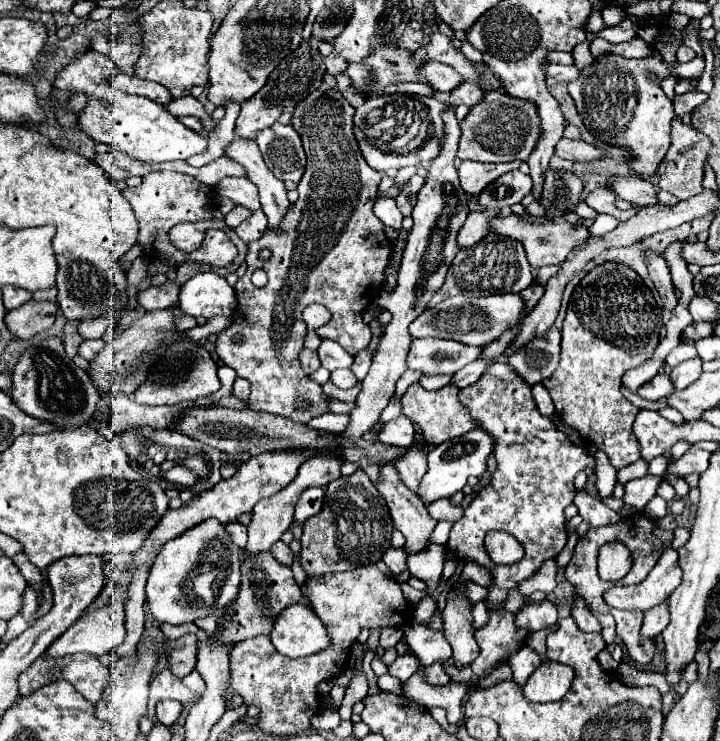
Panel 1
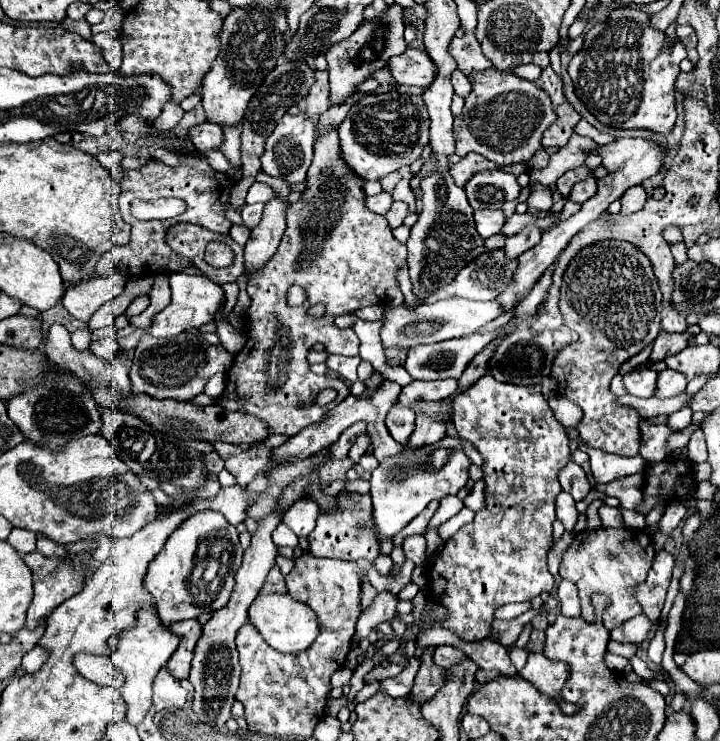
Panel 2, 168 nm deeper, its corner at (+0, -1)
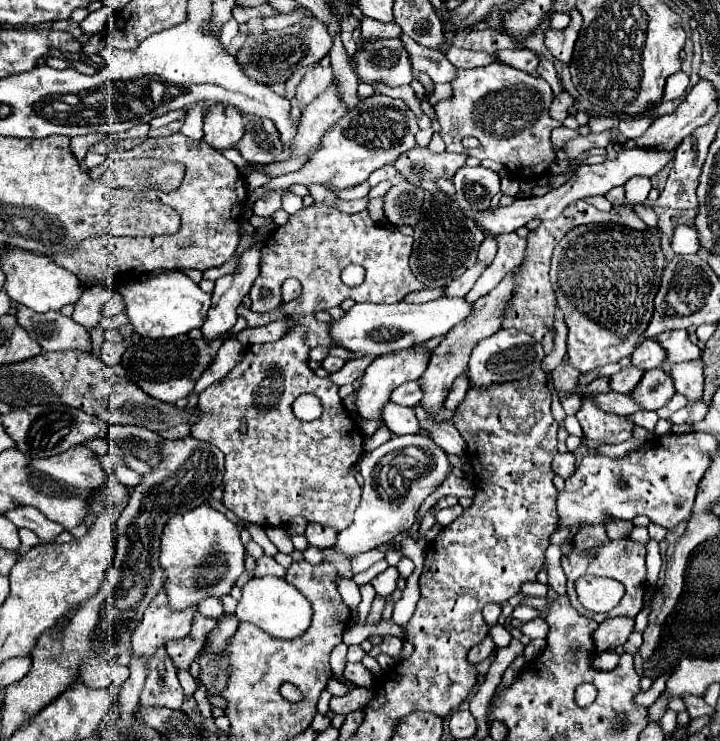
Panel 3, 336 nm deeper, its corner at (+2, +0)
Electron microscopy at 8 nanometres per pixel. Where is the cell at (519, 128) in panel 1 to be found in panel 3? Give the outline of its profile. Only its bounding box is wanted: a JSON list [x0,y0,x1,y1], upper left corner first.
[435,62,561,180]

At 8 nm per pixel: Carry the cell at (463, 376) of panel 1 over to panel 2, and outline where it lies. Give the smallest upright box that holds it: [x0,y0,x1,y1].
[399,379,459,405]

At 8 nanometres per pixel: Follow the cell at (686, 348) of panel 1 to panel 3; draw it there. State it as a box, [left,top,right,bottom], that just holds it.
[673,360,703,404]

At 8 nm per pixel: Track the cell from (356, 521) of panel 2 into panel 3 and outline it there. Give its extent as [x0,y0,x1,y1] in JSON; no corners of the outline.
[303,524,337,550]

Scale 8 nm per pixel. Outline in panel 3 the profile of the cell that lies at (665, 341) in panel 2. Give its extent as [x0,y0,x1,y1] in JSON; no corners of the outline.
[631,340,661,370]

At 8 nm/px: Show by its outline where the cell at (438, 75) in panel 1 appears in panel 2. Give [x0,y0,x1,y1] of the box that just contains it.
[391,47,437,89]

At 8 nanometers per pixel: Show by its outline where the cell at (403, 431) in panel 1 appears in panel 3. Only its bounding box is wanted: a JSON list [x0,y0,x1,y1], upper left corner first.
[381,402,419,434]

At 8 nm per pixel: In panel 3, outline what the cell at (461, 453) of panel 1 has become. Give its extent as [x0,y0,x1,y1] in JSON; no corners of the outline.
[331,434,451,558]

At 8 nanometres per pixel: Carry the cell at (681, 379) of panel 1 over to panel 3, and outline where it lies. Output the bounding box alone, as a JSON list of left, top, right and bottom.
[629,368,675,410]

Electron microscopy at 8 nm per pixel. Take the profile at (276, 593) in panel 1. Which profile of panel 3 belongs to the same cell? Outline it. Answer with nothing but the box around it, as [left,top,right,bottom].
[255,556,285,576]

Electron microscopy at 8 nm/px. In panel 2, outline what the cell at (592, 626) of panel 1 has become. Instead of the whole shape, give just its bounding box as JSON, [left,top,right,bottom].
[559,579,581,617]

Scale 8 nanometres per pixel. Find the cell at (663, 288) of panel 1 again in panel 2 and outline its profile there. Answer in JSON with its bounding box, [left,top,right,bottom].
[661,303,687,333]

